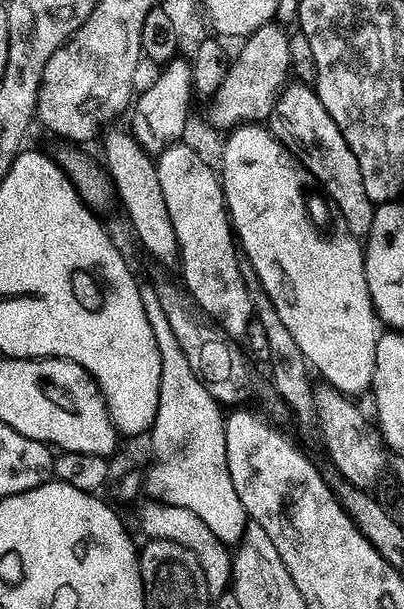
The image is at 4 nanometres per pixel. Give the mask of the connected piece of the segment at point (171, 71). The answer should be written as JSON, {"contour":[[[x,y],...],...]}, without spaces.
{"contour":[[[175,57],[154,79],[154,84],[135,98],[132,103],[134,116],[130,119],[128,131],[151,157],[157,157],[183,138],[186,118],[190,115],[190,90],[194,87],[196,71],[185,58]]]}

